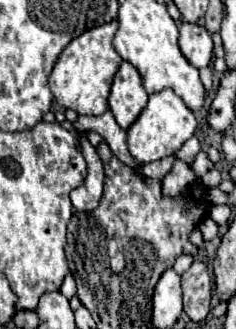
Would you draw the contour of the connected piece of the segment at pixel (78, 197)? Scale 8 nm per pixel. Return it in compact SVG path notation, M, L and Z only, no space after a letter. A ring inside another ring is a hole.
M82 133L80 137L80 147L82 147L82 155L88 163L86 169L86 179L84 183L72 191L72 205L76 211L92 211L98 207L100 197L102 197L102 187L104 187L104 167L102 161L96 153L96 149L90 145L86 133Z

